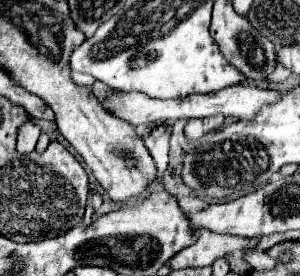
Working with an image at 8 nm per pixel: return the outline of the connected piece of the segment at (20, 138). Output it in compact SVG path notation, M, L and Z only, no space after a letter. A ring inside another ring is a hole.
M25 122L17 132L17 150L19 152L33 152L39 134L41 134L41 130L35 122Z

